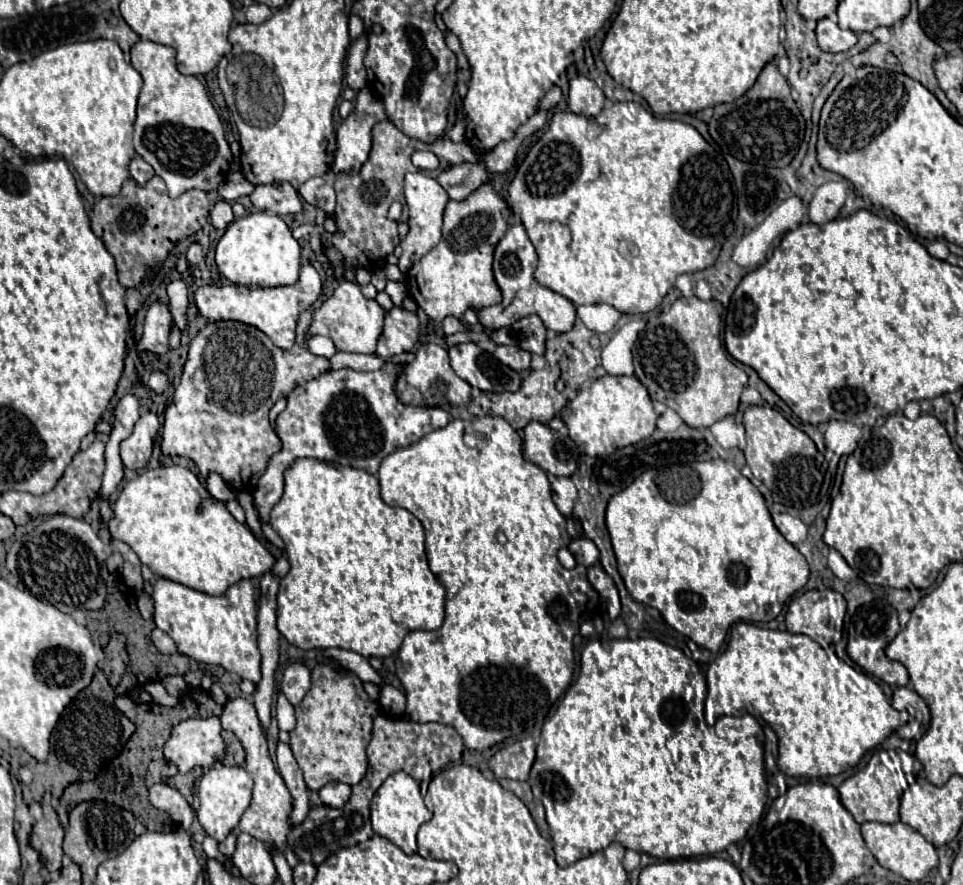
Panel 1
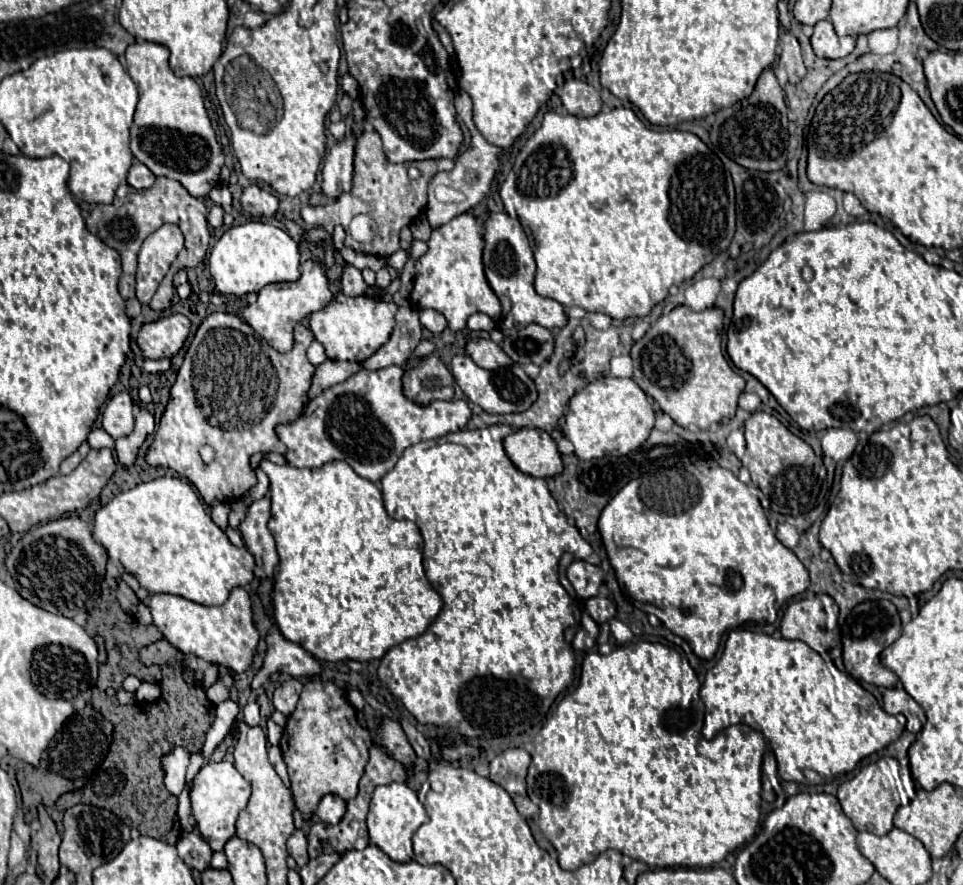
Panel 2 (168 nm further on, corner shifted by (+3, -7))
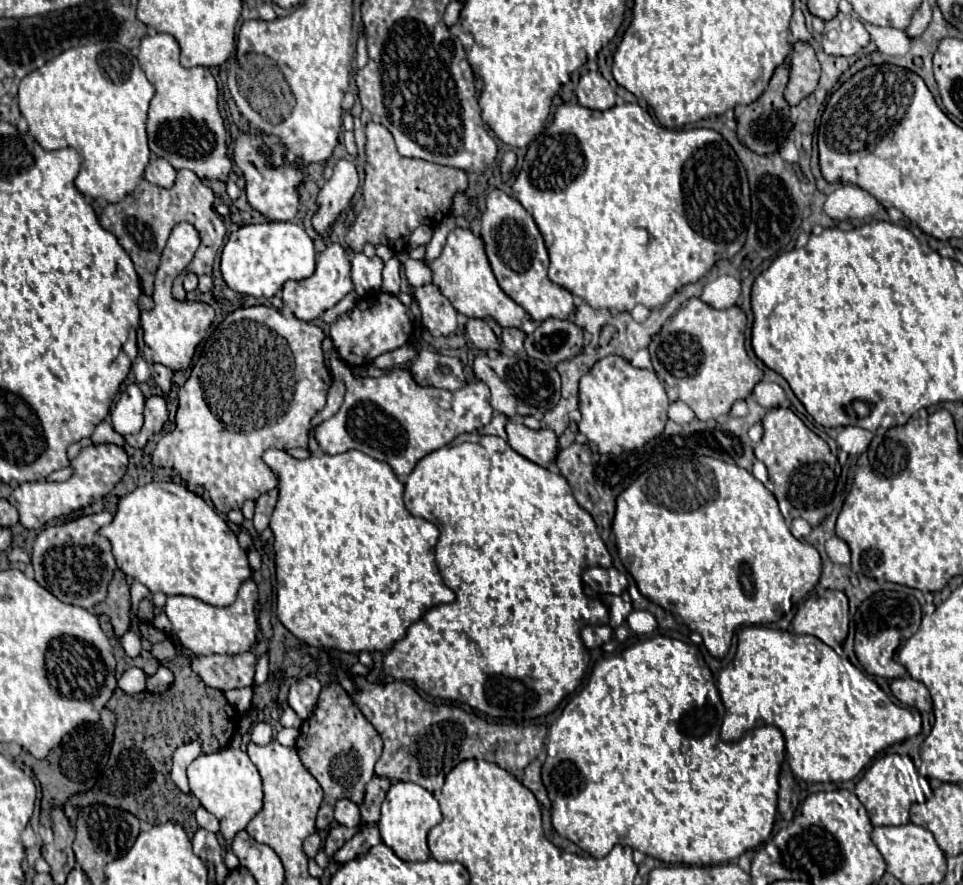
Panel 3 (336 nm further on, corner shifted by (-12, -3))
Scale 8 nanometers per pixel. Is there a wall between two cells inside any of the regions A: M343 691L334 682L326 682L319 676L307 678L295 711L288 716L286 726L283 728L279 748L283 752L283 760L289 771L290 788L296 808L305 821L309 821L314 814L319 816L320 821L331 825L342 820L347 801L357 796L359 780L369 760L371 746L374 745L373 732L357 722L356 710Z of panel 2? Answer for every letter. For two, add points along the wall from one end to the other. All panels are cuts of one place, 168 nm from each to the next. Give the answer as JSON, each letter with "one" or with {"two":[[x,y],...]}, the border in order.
{"A":{"two":[[346,802],[338,795],[327,793],[318,802],[315,813]]}}

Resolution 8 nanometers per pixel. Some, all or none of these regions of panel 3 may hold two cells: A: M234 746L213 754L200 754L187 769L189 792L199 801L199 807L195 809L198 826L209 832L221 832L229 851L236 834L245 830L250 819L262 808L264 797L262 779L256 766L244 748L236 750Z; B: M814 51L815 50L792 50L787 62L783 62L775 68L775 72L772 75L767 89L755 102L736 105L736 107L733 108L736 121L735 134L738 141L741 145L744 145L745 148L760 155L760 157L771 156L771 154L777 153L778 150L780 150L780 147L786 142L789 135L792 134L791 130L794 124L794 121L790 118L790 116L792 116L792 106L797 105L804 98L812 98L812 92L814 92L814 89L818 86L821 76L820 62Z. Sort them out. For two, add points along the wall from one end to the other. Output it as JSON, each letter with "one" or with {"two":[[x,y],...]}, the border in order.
{"A":{"two":[[199,805],[202,805],[216,819],[219,823],[219,830]]},"B":{"two":[[787,61],[789,78],[783,96],[791,106]]}}

